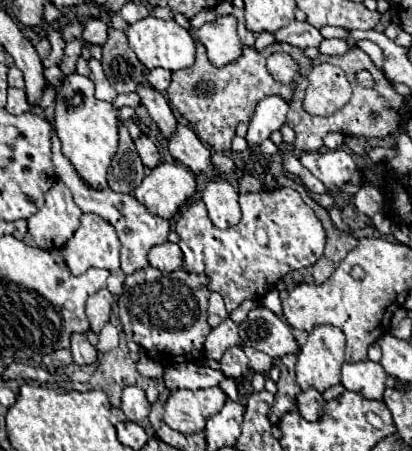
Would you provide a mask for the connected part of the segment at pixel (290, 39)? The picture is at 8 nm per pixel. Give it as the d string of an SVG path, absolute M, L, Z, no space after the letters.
M292 21L290 25L278 29L274 33L274 37L278 43L288 43L288 45L294 45L300 49L318 47L320 41L324 39L316 27L312 27L310 23L298 23L298 21Z

